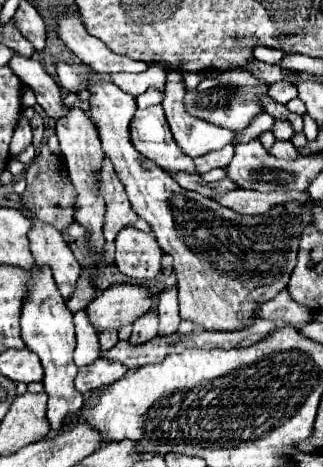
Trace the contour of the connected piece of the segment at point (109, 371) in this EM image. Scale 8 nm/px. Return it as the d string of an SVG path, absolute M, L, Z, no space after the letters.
M104 358L94 360L92 364L78 368L78 376L76 376L76 390L80 394L90 394L92 390L116 382L118 378L122 378L128 370L120 364L120 362L108 362Z

